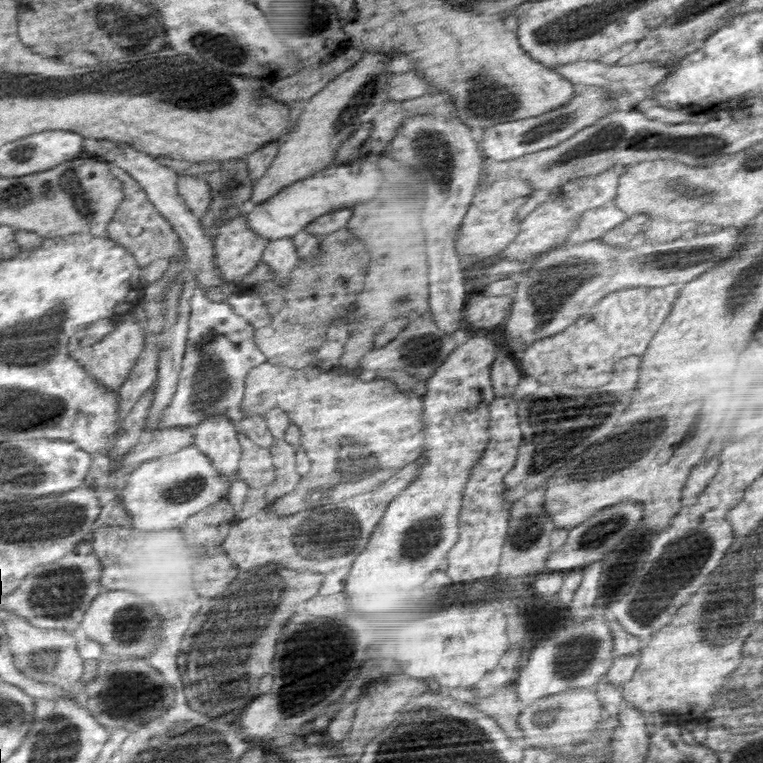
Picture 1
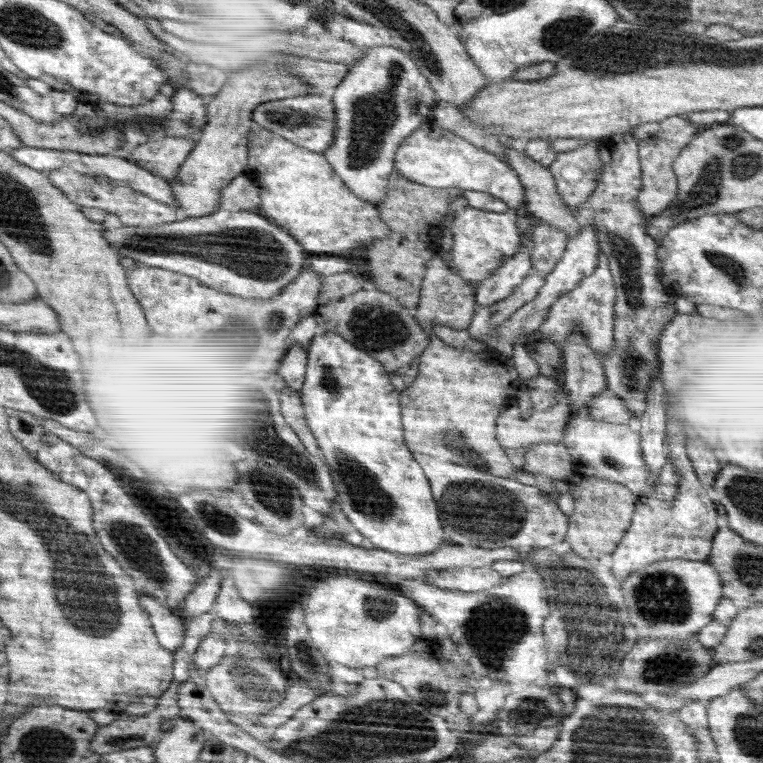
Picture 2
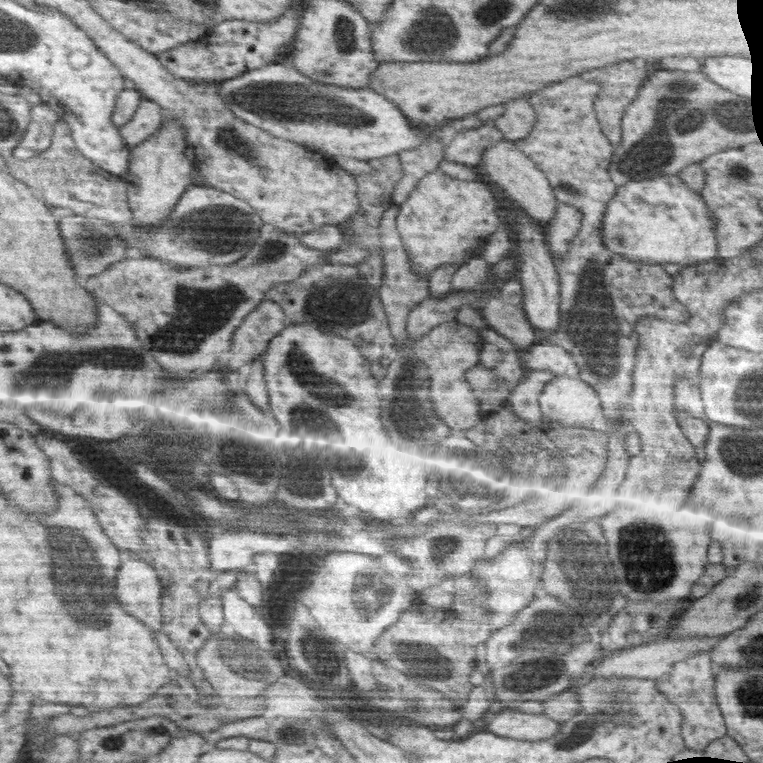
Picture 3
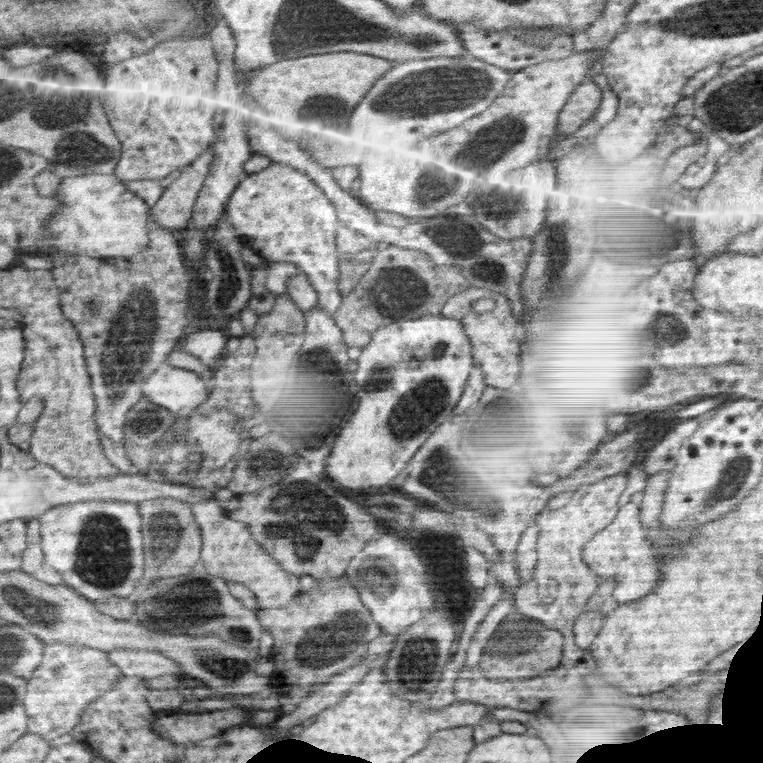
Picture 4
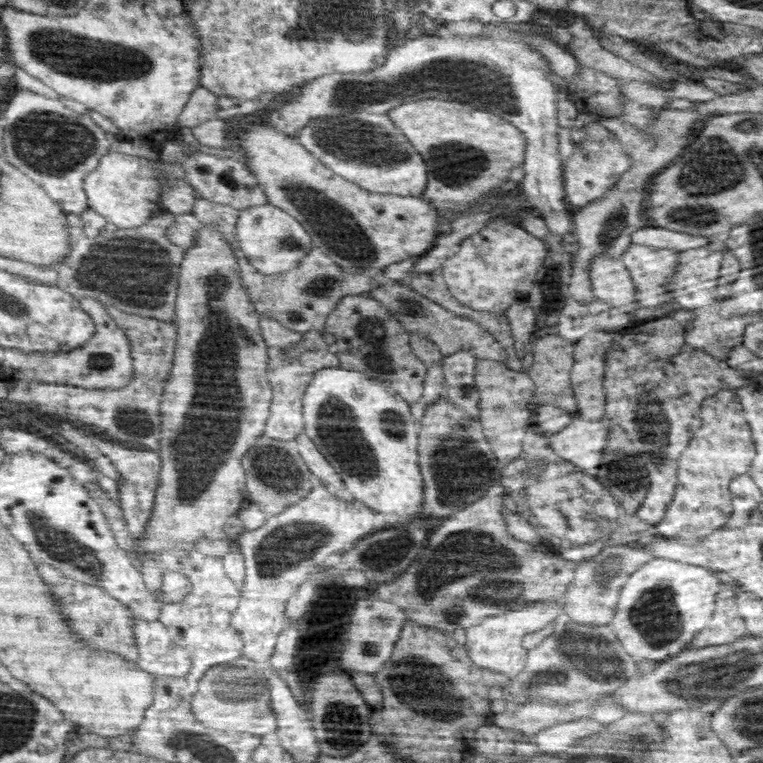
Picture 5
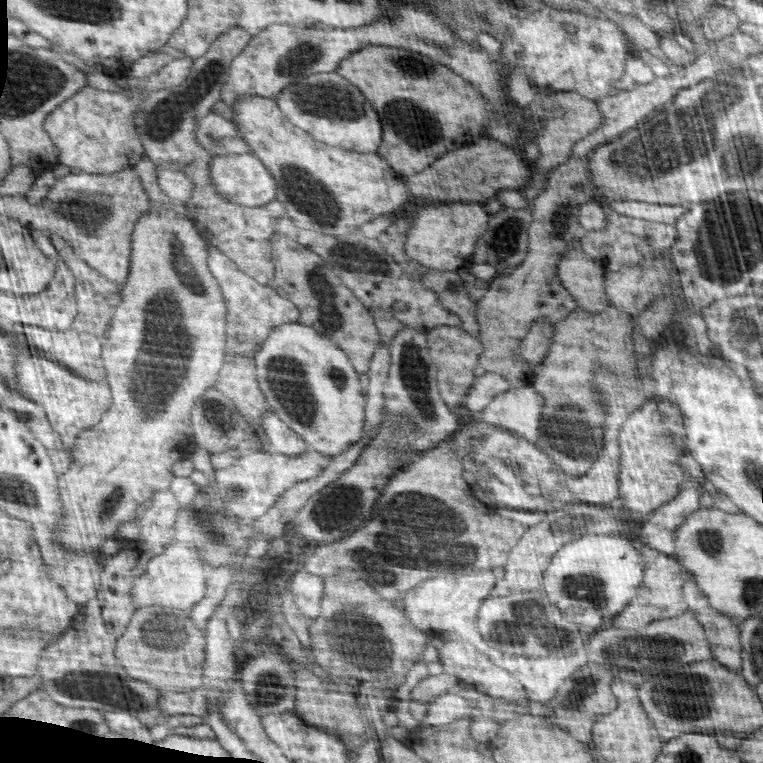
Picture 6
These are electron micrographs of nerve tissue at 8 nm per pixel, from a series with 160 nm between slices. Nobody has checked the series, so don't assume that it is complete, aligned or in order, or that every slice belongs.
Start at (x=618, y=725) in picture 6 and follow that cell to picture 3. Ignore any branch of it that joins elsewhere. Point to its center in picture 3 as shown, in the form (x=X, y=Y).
(x=690, y=686)

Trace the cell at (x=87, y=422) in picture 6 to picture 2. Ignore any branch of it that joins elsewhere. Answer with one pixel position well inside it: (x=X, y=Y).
(x=168, y=627)

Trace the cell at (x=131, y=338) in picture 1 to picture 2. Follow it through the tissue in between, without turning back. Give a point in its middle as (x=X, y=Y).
(x=690, y=346)

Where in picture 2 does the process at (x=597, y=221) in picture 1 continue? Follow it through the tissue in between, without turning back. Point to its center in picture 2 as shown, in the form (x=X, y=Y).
(x=241, y=195)

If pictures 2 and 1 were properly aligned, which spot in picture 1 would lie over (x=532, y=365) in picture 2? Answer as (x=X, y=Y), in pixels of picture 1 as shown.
(x=274, y=391)

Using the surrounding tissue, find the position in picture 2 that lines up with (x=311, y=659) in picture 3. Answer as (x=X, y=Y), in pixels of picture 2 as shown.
(x=308, y=681)

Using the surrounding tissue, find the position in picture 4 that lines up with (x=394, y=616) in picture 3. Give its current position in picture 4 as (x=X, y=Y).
(x=350, y=600)

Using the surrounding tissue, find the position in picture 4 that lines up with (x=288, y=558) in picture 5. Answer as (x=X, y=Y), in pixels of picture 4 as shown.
(x=479, y=510)

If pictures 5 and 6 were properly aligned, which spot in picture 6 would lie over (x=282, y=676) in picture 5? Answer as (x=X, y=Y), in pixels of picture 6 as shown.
(x=219, y=627)

